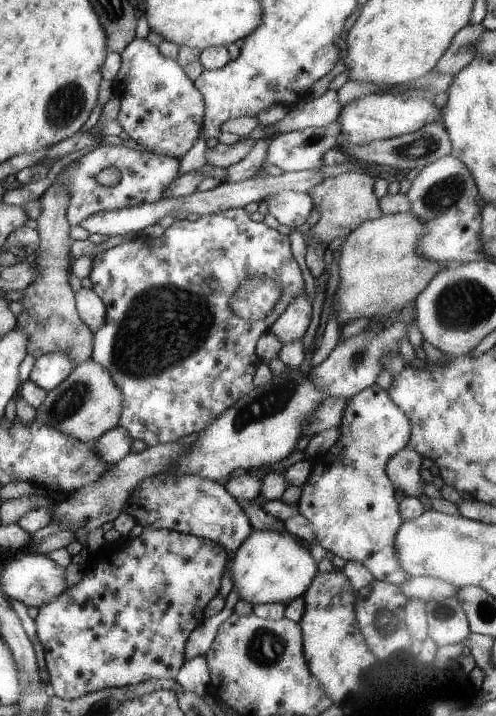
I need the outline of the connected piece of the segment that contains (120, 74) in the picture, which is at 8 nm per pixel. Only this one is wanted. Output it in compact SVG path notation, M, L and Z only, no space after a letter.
M131 39L120 52L116 80L123 88L119 94L116 121L127 136L147 151L179 160L197 140L202 127L202 96L183 69L165 58L146 39Z

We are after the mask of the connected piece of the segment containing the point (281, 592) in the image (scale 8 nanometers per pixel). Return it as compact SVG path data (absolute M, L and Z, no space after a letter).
M252 530L236 548L233 559L233 580L238 595L251 606L263 603L284 603L301 596L317 572L311 553L287 530Z

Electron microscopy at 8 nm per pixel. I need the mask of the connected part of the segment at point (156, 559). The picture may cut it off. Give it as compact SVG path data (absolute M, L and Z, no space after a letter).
M165 529L144 530L135 538L119 539L103 545L85 565L83 578L78 583L67 587L55 600L37 608L33 618L36 636L44 651L44 662L47 672L50 674L50 684L54 695L63 698L63 700L69 700L87 694L87 692L103 690L103 688L133 686L144 680L157 680L157 678L174 679L179 667L184 663L184 644L189 633L203 622L202 610L207 602L217 594L219 586L221 586L219 582L221 582L221 576L225 572L226 561L227 553L218 544Z

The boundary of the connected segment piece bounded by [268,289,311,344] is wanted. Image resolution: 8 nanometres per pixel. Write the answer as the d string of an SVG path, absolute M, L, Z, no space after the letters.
M303 293L290 302L279 318L270 326L271 331L282 343L300 340L307 326L311 314L311 305L307 302Z

